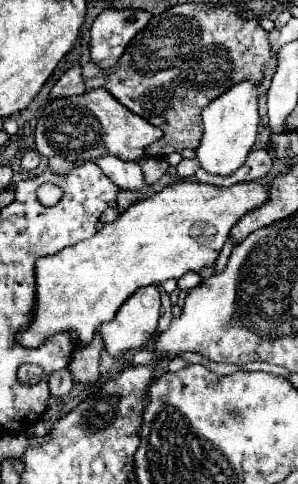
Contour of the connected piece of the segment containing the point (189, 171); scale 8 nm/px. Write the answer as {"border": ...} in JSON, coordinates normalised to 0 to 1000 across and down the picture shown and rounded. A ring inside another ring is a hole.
{"border":[[[607,331],[594,343],[594,364],[607,372],[634,372],[654,364],[654,355],[668,351],[668,335],[661,331]]]}

